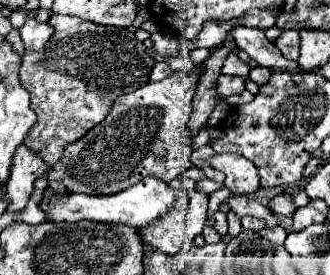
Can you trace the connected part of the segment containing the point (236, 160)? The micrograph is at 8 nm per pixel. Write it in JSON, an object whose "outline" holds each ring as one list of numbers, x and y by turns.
{"outline":[[213,154,211,158,207,158,207,164,227,176,225,186,231,190,231,194,251,196,259,190,257,168,253,168,253,164,245,160,245,156]]}

